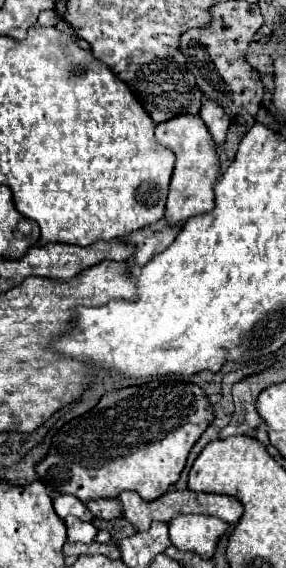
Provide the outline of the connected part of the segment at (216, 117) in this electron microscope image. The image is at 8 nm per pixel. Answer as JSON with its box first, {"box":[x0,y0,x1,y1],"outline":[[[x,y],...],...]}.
{"box":[199,99,229,145],"outline":[[[207,99],[203,103],[199,115],[205,121],[205,125],[209,127],[215,143],[221,145],[225,141],[225,135],[227,135],[227,129],[229,129],[229,115],[211,99]]]}

